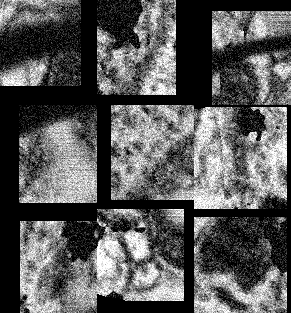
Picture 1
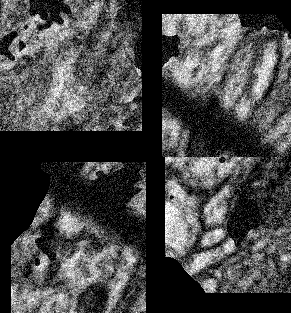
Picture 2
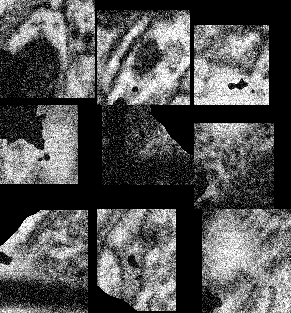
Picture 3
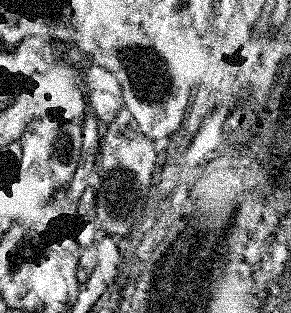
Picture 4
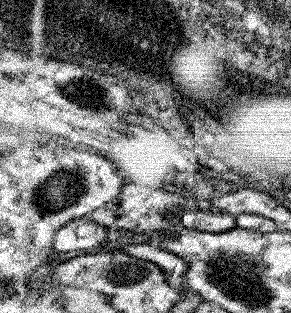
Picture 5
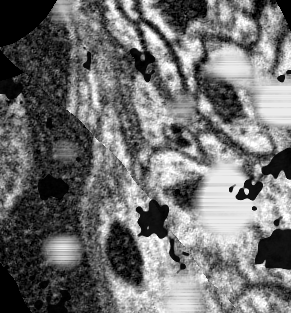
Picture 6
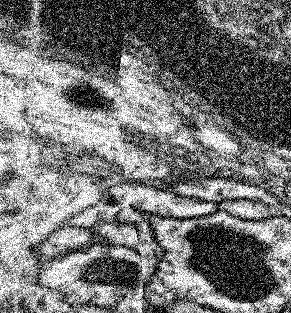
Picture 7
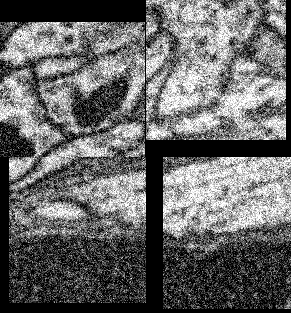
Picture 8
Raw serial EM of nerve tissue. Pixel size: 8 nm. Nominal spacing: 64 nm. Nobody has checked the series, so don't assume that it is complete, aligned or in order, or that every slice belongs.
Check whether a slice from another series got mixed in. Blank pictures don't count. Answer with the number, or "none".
none

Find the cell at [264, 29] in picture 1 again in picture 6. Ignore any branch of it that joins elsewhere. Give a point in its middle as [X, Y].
[216, 151]

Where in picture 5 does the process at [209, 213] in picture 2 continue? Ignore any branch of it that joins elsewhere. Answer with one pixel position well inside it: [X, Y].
[207, 221]

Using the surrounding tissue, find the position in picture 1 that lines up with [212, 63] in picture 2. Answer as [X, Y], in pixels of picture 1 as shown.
[46, 253]

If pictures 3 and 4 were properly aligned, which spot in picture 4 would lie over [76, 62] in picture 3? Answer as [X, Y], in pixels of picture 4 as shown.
[120, 108]

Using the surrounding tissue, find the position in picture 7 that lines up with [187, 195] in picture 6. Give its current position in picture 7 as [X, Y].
[56, 186]

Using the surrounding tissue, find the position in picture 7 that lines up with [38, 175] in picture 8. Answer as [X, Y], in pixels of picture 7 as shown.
[225, 189]

